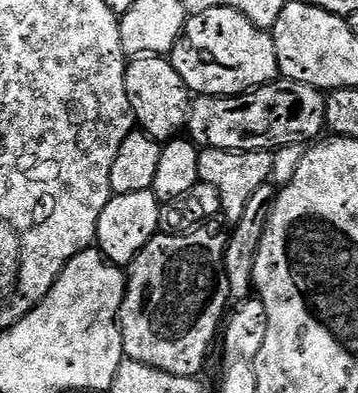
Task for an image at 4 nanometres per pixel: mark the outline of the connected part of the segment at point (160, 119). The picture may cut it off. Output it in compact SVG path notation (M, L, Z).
M165 56L134 58L125 67L127 100L133 109L133 121L156 142L162 144L178 137L189 121L191 91L183 84L183 76L175 72L172 61Z

